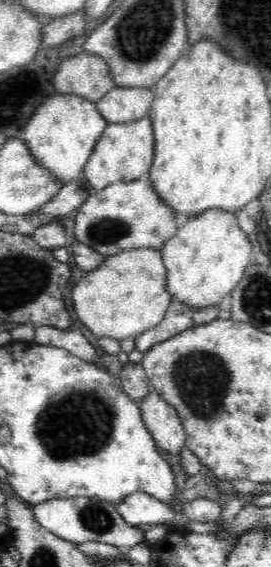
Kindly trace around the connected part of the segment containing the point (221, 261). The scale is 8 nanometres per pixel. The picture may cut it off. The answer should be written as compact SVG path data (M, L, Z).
M216 208L189 217L160 251L167 270L167 292L174 302L193 308L209 308L219 304L233 292L243 278L243 272L253 264L251 237L241 231L234 212Z

